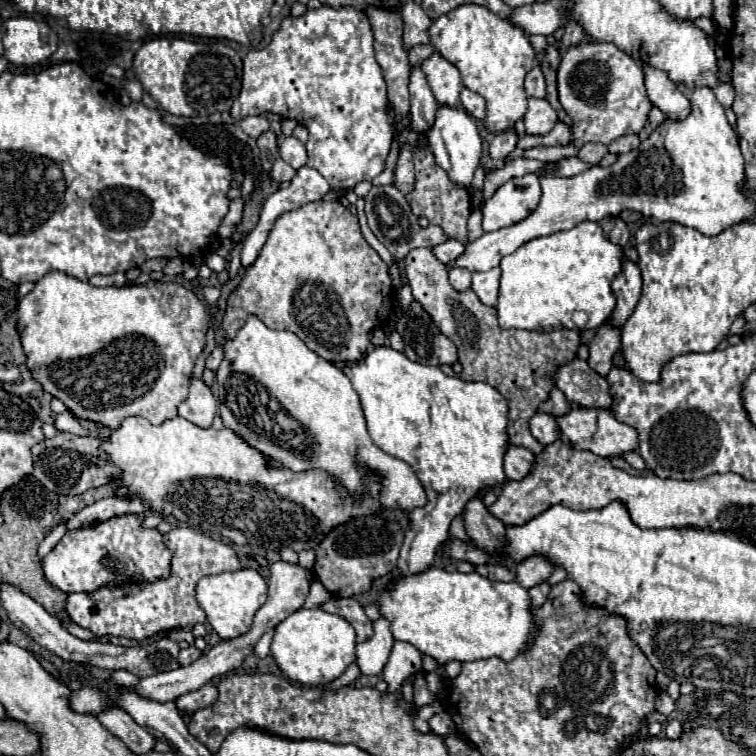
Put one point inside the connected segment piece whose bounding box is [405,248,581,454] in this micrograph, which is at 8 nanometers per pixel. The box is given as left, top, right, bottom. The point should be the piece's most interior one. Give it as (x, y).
(517, 362)

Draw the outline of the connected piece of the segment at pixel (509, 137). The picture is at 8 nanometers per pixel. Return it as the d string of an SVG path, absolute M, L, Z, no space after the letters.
M515 130L499 132L499 134L493 138L491 146L489 146L491 158L495 158L495 160L505 160L505 158L515 150L517 142L519 142L519 136L517 136Z

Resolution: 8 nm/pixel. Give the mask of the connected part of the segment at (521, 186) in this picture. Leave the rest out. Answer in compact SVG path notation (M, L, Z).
M525 174L521 178L511 178L497 192L485 200L483 230L493 232L527 218L541 200L541 186L535 174Z

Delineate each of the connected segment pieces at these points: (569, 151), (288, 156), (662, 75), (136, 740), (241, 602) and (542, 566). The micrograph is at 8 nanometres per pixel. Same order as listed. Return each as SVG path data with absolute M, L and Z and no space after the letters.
M571 140L569 144L565 146L547 146L547 148L531 148L525 152L527 158L535 158L535 160L541 160L541 162L557 162L561 158L567 158L567 156L575 156L579 152L579 148L575 146L575 142Z
M289 136L289 138L283 138L281 144L279 144L279 156L291 164L295 170L303 164L307 164L307 150L305 150L305 144L301 140L297 140L295 136Z
M639 48L639 52L635 54L635 60L645 64L643 74L645 74L645 88L647 88L647 96L649 100L661 110L665 112L669 118L685 118L691 110L687 96L683 96L675 82L671 82L671 78L667 76L667 72L651 66L647 62L647 52L643 48Z
M123 708L107 710L97 716L97 720L117 738L121 738L127 748L135 754L147 754L155 748L155 738L143 730Z
M243 568L219 576L207 576L201 578L197 586L197 602L205 610L209 624L221 636L221 640L231 640L247 634L253 624L255 612L265 604L265 600L267 600L267 584L255 570Z
M535 554L521 560L515 568L515 574L517 574L517 582L529 590L531 586L545 582L553 574L553 570L555 570L555 564L549 558Z

